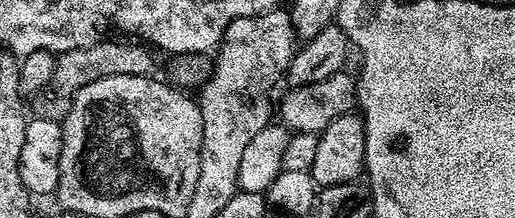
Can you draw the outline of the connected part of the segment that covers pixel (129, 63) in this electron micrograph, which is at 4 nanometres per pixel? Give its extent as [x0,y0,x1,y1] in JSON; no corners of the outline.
[29,40,155,120]

